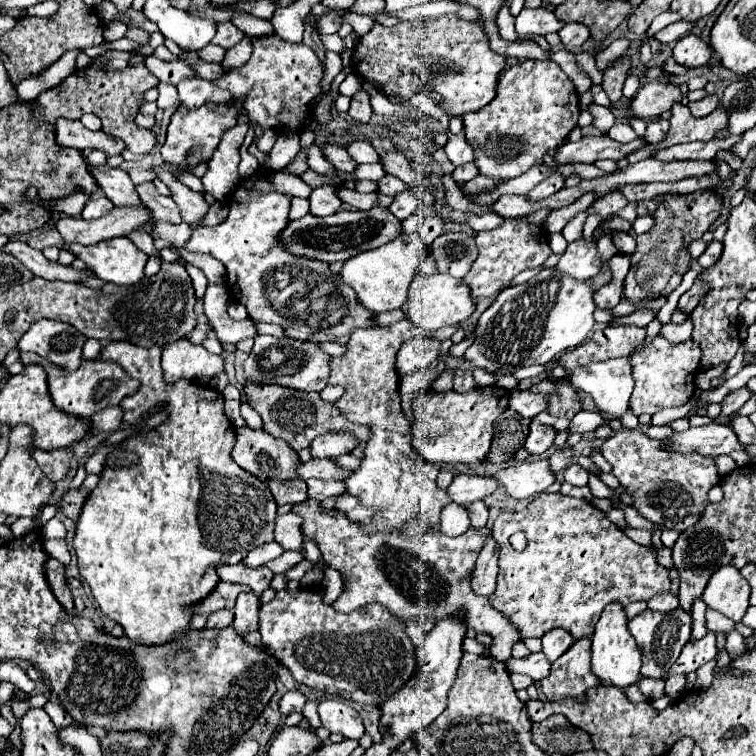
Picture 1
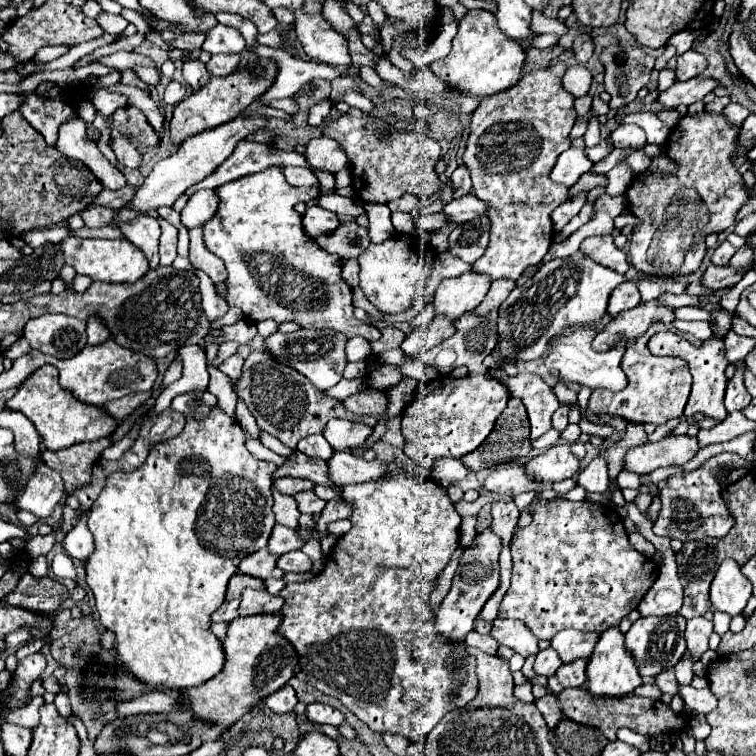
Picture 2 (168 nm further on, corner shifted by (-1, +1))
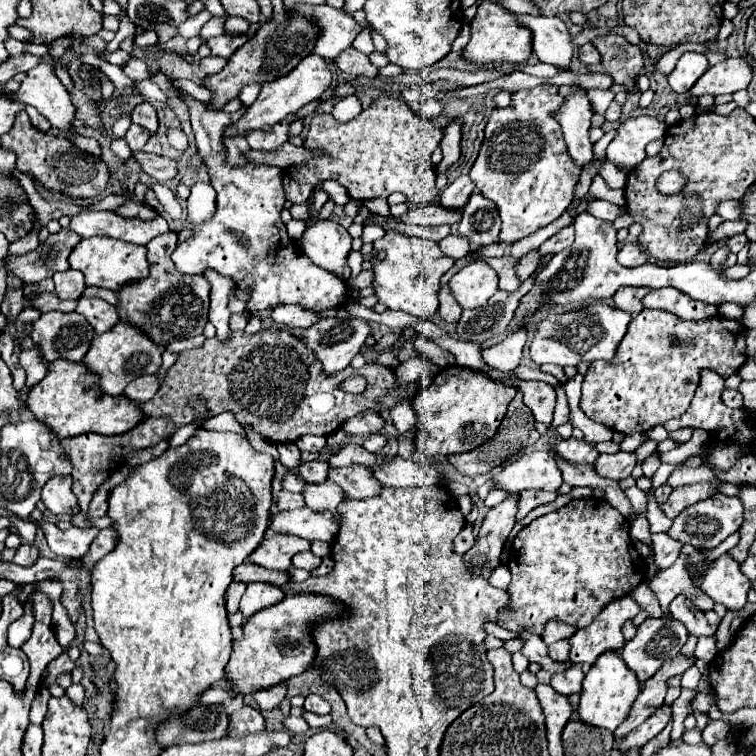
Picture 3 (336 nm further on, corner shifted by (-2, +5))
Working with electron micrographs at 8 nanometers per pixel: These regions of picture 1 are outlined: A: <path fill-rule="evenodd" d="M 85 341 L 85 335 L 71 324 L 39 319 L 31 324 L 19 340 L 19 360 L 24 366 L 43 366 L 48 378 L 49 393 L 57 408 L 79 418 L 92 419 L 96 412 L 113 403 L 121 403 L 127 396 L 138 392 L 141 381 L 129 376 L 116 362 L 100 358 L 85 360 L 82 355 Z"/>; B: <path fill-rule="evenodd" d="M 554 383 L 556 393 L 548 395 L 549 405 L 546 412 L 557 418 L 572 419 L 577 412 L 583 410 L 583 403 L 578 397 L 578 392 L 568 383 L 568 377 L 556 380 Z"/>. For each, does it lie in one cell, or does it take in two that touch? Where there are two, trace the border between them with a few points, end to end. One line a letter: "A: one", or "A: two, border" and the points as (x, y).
A: two, border (20, 353), (22, 351), (34, 352), (61, 366), (67, 372), (72, 371), (84, 359)
B: one

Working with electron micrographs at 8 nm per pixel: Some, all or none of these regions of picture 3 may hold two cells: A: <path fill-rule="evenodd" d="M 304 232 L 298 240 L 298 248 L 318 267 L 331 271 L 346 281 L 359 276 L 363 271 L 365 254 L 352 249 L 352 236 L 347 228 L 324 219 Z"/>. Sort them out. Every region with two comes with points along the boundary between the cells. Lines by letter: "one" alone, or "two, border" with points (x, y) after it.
A: two, border (352, 249), (346, 257), (346, 262), (350, 269), (350, 277)

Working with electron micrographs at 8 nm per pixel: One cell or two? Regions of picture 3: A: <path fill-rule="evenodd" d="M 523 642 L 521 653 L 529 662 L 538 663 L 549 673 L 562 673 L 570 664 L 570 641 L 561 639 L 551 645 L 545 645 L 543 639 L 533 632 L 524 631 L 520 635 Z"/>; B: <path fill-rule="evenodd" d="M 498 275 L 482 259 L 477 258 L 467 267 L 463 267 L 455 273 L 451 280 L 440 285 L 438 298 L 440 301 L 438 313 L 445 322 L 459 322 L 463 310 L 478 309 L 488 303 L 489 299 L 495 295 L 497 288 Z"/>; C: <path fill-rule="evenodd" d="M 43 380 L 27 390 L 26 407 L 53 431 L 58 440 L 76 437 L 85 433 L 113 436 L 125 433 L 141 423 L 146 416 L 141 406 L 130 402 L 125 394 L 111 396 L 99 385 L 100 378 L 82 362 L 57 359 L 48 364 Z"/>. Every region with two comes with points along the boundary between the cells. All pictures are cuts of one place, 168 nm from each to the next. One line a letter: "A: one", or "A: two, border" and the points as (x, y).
A: two, border (548, 645), (548, 655), (551, 658), (561, 662), (569, 662)
B: two, border (449, 282), (449, 290), (452, 296), (464, 309)
C: one

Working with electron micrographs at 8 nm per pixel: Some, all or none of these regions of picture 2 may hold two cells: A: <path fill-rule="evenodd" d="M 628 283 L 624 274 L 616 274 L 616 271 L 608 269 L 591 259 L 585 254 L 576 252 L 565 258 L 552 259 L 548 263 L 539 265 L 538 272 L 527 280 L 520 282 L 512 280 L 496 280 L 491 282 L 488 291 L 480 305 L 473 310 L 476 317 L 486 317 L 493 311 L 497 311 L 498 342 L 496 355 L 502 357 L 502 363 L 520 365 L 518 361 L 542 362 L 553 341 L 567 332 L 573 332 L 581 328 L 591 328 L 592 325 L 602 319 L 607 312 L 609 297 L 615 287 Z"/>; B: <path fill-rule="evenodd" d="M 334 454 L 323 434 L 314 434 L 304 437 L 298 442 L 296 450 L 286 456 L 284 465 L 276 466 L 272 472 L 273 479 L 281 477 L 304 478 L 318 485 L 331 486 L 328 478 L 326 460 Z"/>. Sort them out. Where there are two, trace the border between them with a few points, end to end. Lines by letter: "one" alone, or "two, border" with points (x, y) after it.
A: two, border (518, 282), (497, 307), (497, 310)
B: two, border (296, 450), (301, 450), (309, 456), (322, 458), (325, 461)

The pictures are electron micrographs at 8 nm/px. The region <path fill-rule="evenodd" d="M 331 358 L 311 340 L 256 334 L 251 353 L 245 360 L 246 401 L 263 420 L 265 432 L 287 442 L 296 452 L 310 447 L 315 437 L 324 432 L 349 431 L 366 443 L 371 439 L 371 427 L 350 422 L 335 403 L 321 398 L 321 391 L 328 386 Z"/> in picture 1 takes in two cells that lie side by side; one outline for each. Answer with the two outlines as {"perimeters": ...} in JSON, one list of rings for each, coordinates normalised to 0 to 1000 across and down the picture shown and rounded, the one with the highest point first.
{"perimeters":[[[[339,442],[336,455],[328,474],[324,476],[325,501],[344,508],[370,508],[402,519],[422,519],[434,511],[438,493],[439,471],[425,463],[419,454],[411,450],[393,450],[380,443],[372,447]]],[[[329,503],[323,511],[325,530],[348,556],[351,571],[380,585],[392,598],[410,591],[417,578],[429,571],[462,570],[476,585],[484,586],[491,581],[491,565],[463,558],[443,533],[430,532],[422,519],[402,519],[370,508],[344,508]]]]}

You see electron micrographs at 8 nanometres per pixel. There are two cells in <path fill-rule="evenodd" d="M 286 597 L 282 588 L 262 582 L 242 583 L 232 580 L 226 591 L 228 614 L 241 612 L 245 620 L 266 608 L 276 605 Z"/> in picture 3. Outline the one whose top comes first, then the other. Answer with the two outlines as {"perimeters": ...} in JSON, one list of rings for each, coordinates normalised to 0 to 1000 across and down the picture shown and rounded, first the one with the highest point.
{"perimeters":[[[[307,767],[303,780],[299,782],[299,804],[302,812],[310,812],[316,810],[317,792],[324,784],[325,779],[325,771]]],[[[347,770],[328,771],[324,784],[317,792],[316,810],[324,820],[352,804],[365,800],[378,790],[373,778]]]]}

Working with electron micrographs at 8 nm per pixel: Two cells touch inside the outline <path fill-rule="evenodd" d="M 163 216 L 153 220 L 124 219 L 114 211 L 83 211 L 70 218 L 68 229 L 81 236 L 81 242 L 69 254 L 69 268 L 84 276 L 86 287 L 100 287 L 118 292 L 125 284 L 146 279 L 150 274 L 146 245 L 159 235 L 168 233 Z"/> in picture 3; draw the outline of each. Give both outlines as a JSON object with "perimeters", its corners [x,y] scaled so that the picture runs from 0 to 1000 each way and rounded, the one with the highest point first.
{"perimeters":[[[[110,279],[93,288],[90,303],[107,315],[144,313],[193,325],[202,315],[222,308],[222,298],[216,286],[202,291],[164,290],[151,279]]],[[[144,313],[108,315],[107,320],[91,336],[91,354],[101,356],[111,365],[114,380],[132,380],[156,386],[165,376],[180,370],[193,369],[198,362],[193,343],[196,328],[193,325],[167,321]]]]}

